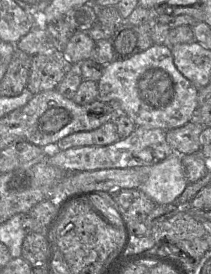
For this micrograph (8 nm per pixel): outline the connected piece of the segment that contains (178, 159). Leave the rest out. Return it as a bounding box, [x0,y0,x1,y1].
[137,153,188,205]

